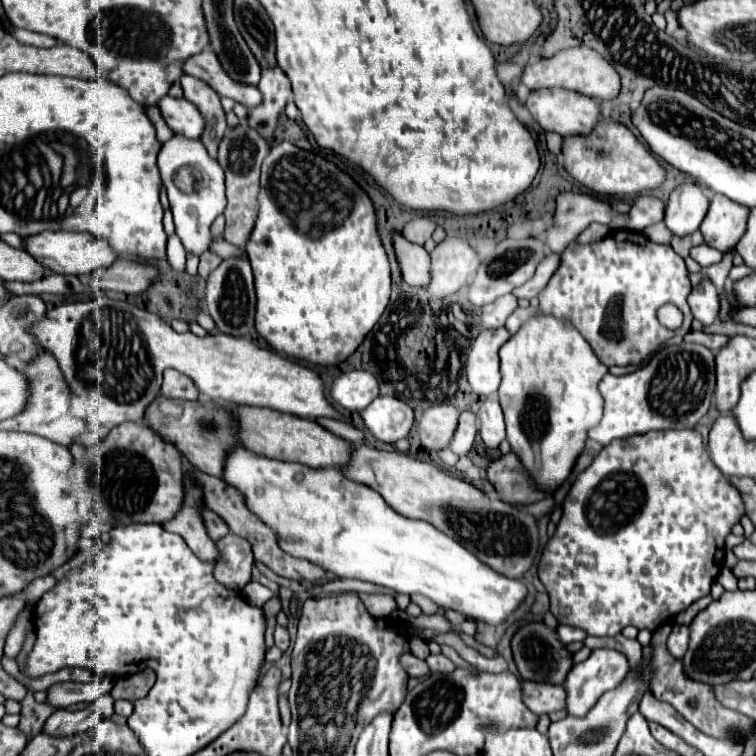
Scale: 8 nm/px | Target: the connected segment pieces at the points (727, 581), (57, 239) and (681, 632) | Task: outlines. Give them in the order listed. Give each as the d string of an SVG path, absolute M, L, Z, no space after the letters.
M723 568L717 576L717 582L725 588L725 590L737 590L737 578L729 568Z
M41 232L37 236L25 238L25 250L35 256L45 268L51 268L51 272L57 274L89 274L99 268L107 268L117 260L117 252L107 244L103 238L95 238L91 234L83 232Z
M675 624L675 626L673 626L673 632L669 634L669 640L667 640L667 650L669 650L669 654L675 656L677 660L683 658L685 650L687 650L687 644L689 644L689 628Z

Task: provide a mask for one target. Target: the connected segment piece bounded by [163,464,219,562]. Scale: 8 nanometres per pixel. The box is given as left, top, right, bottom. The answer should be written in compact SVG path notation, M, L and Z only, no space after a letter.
M187 464L185 468L185 498L183 498L183 506L179 508L179 512L175 514L175 518L163 522L163 528L167 532L175 532L179 536L183 536L183 540L187 542L187 546L193 550L193 554L197 554L201 560L205 562L215 562L219 552L215 548L215 542L209 538L205 522L203 522L203 490L197 484L197 474L195 468L191 464Z

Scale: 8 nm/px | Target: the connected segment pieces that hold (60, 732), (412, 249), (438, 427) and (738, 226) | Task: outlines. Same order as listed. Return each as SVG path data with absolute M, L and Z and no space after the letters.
M91 704L85 710L77 710L77 712L55 710L47 718L47 722L43 726L43 734L55 736L55 738L69 738L69 736L77 736L77 734L91 730L101 720L103 720L103 716L99 714L95 704Z
M395 236L395 254L407 284L421 288L430 280L430 256L423 246L407 242L403 236Z
M449 404L427 408L417 424L423 448L435 450L435 452L441 448L447 448L457 428L457 418L459 418L459 410Z
M715 194L709 212L699 226L705 244L719 250L721 254L733 252L739 238L745 232L747 216L749 216L747 206L731 202L723 194Z

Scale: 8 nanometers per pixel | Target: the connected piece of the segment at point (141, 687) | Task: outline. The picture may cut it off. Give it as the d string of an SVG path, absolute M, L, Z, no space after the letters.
M145 668L141 674L133 674L133 676L127 676L127 678L121 678L113 690L111 690L111 696L113 700L129 700L129 702L135 702L137 698L143 698L147 694L147 690L153 686L155 682L155 672L151 668Z

